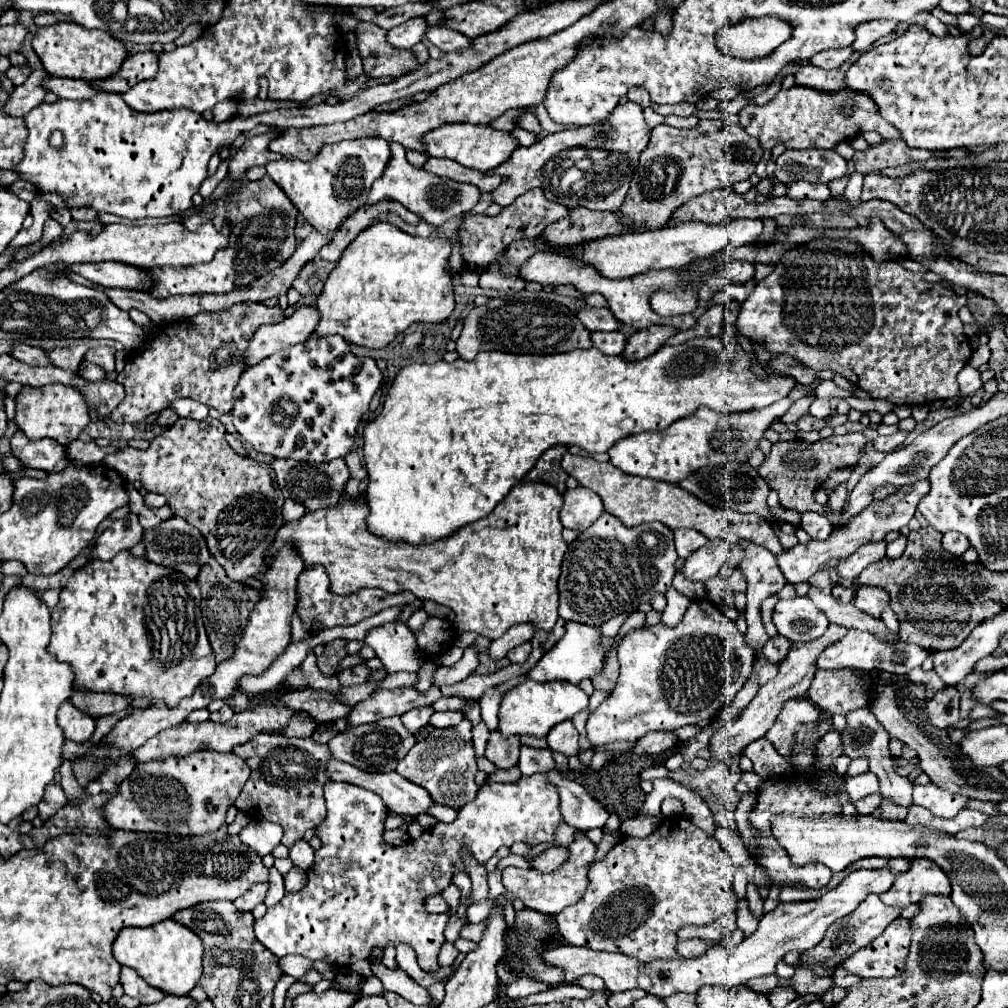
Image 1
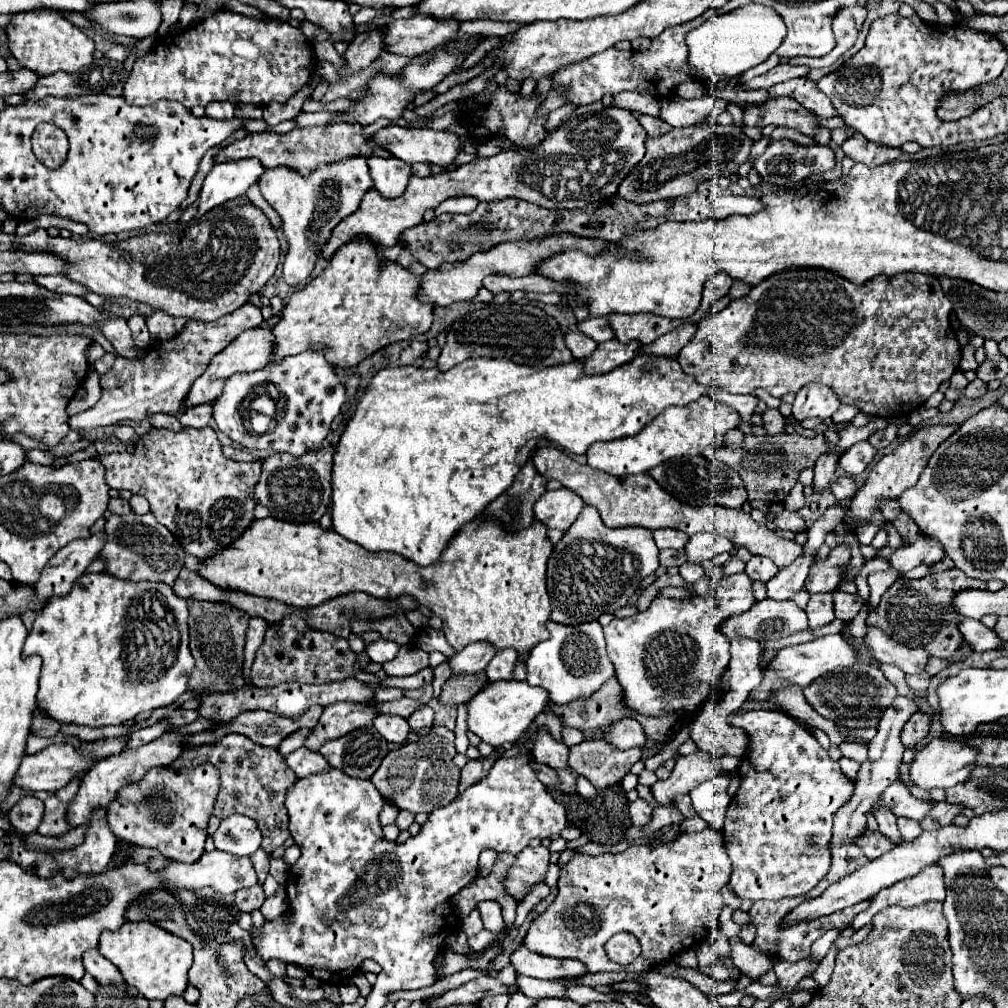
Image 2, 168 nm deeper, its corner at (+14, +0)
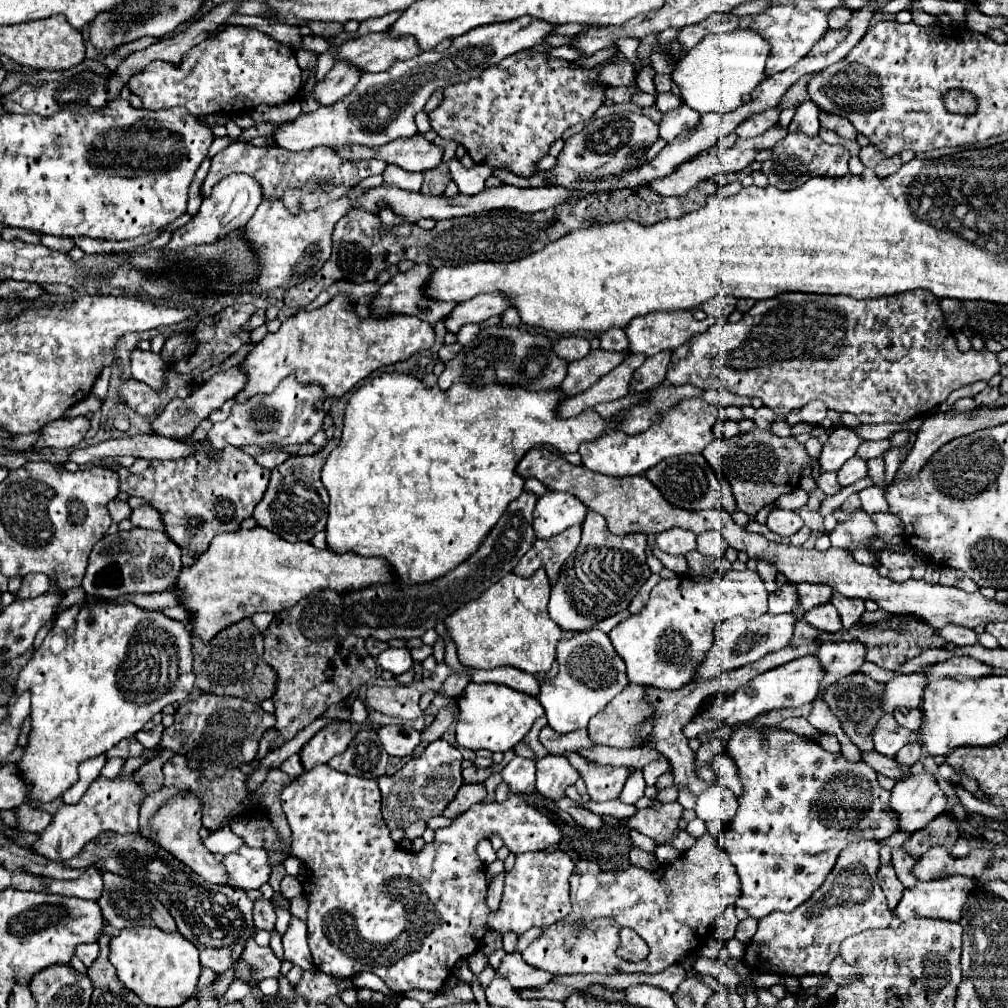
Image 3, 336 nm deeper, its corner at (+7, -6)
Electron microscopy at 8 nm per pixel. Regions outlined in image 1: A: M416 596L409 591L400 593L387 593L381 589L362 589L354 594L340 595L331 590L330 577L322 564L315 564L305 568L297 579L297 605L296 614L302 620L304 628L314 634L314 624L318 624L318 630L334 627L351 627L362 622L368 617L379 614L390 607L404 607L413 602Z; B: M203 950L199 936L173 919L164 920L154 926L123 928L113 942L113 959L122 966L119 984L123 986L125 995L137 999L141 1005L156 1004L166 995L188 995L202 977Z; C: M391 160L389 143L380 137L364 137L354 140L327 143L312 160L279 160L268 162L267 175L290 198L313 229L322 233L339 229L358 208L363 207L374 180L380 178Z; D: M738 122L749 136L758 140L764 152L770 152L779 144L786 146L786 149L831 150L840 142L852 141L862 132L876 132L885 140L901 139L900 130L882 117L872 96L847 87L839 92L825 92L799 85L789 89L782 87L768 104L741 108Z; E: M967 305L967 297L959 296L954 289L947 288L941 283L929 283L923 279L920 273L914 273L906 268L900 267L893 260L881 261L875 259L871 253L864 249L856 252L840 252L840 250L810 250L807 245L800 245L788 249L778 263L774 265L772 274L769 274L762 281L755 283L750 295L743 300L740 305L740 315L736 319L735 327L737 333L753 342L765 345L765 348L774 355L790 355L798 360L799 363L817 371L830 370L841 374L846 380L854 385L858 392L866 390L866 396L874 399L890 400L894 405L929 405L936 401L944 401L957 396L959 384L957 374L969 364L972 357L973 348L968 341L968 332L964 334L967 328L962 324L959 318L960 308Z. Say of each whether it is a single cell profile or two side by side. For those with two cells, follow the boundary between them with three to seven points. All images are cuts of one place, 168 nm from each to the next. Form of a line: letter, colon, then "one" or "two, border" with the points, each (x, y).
A: one
B: two, border (122, 966), (130, 967), (153, 987), (160, 987), (167, 994)
C: one
D: one
E: one

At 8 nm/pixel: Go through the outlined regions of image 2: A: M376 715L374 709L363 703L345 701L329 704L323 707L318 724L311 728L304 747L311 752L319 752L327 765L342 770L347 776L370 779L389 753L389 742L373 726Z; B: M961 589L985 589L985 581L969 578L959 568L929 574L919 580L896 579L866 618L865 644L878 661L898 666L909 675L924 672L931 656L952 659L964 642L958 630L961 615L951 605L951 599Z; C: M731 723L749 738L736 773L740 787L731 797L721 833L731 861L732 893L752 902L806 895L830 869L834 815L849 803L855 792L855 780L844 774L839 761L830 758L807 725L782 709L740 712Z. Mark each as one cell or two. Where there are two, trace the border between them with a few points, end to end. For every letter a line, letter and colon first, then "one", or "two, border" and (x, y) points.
A: two, border (372, 725), (362, 725), (339, 737), (328, 739), (319, 748), (319, 751)
B: two, border (867, 627), (877, 627), (903, 644), (909, 647), (924, 648), (931, 655)
C: one

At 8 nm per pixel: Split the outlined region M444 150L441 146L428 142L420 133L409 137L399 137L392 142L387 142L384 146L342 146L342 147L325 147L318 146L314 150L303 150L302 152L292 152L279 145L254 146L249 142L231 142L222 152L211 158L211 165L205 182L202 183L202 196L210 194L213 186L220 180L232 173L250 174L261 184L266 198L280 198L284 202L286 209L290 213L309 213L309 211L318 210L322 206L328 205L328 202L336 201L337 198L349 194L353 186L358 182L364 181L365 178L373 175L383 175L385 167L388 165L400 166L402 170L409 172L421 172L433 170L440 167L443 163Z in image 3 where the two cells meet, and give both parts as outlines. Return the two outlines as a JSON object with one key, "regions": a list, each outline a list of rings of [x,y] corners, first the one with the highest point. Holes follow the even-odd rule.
{"regions":[[[[420,133],[396,138],[379,147],[356,145],[334,149],[342,160],[378,159],[387,165],[400,166],[402,170],[421,173],[440,167],[444,153],[441,146],[428,142]]],[[[231,142],[222,152],[211,158],[211,165],[205,182],[202,183],[202,196],[210,194],[213,186],[232,173],[250,174],[261,184],[266,198],[280,198],[290,213],[309,213],[318,210],[328,202],[349,194],[353,186],[373,175],[383,175],[388,165],[382,160],[342,160],[331,147],[318,146],[314,150],[292,152],[279,145],[254,146],[249,142]]]]}

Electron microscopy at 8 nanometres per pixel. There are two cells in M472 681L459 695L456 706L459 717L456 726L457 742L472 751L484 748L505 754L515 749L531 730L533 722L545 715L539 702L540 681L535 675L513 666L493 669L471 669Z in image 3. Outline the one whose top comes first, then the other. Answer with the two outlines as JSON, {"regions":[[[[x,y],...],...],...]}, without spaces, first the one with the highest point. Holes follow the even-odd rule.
{"regions":[[[[501,666],[493,669],[471,669],[470,677],[472,682],[477,684],[503,684],[503,686],[531,696],[538,696],[540,691],[540,681],[535,679],[535,675],[528,674],[528,672],[513,666]]],[[[472,682],[459,695],[457,703],[459,717],[456,726],[457,742],[461,747],[472,751],[484,748],[493,752],[505,754],[515,749],[515,745],[523,741],[531,730],[533,722],[545,715],[538,696],[521,693],[503,686],[503,684]]]]}

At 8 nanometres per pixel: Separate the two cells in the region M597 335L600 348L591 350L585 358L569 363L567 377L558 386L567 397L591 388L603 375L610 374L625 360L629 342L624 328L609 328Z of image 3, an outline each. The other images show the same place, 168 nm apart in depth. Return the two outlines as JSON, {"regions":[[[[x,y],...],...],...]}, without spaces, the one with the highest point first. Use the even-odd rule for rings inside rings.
{"regions":[[[[609,328],[597,334],[603,350],[628,352],[629,342],[624,328]]],[[[601,347],[591,350],[585,358],[569,363],[567,377],[558,386],[559,389],[567,397],[581,394],[624,362],[626,353],[603,350]]]]}

